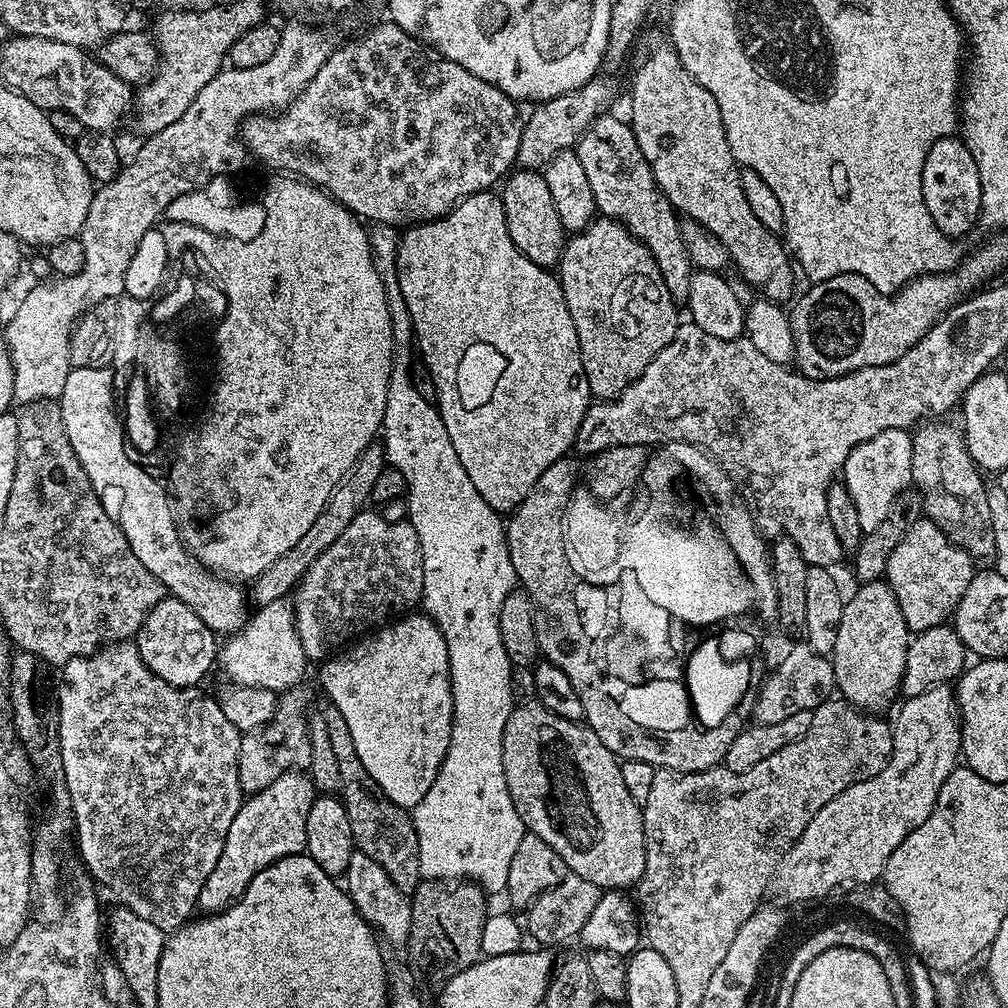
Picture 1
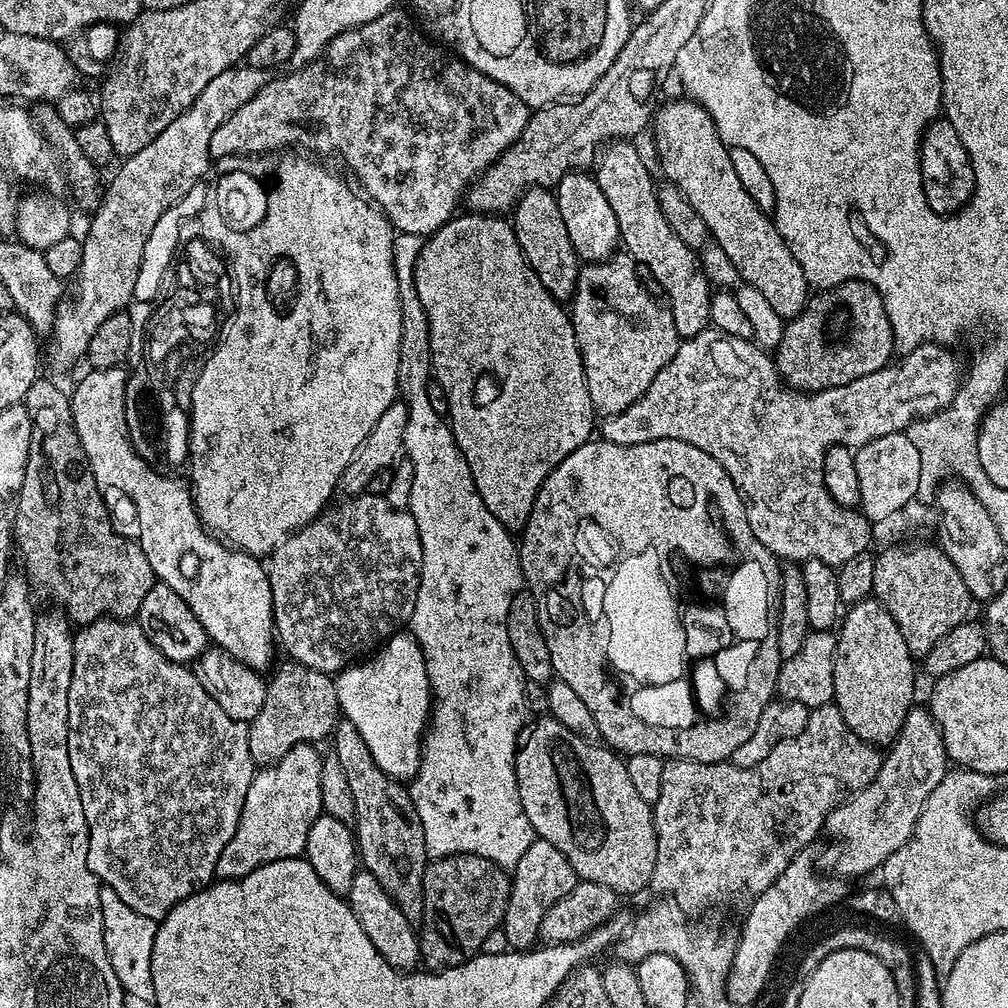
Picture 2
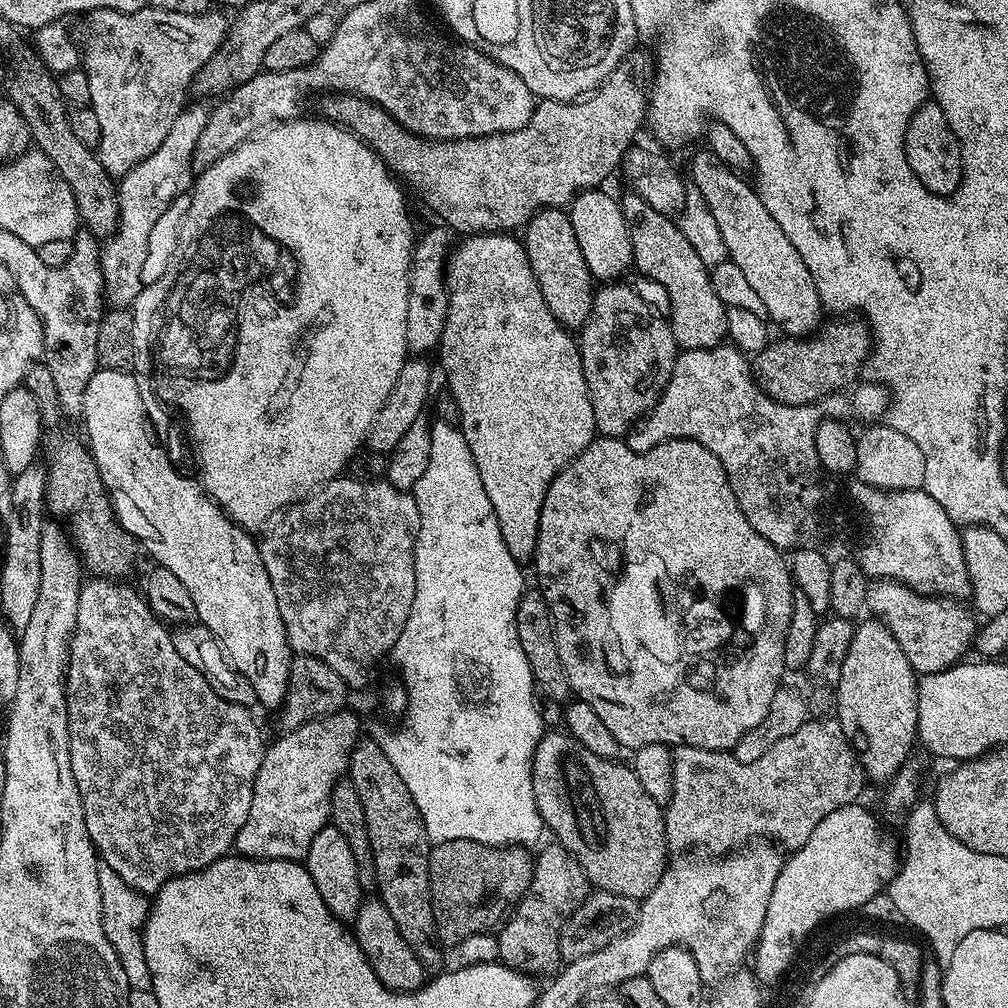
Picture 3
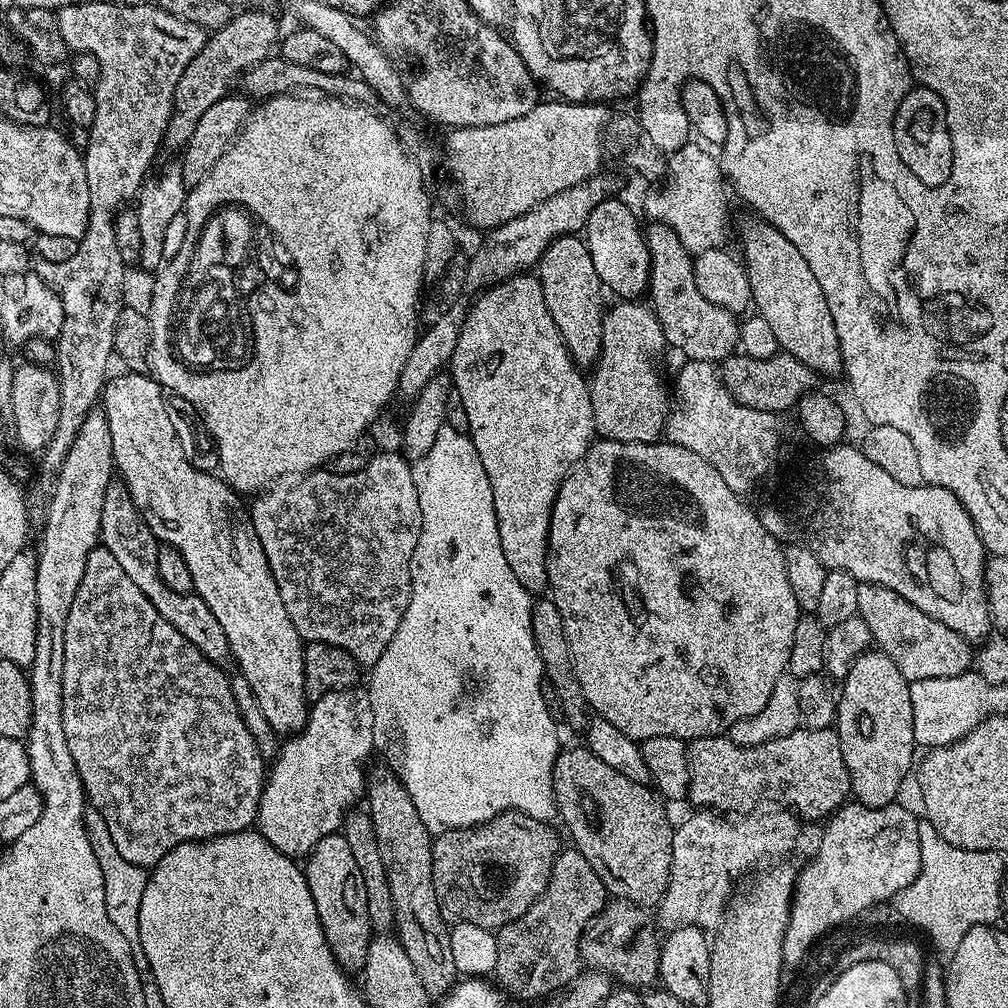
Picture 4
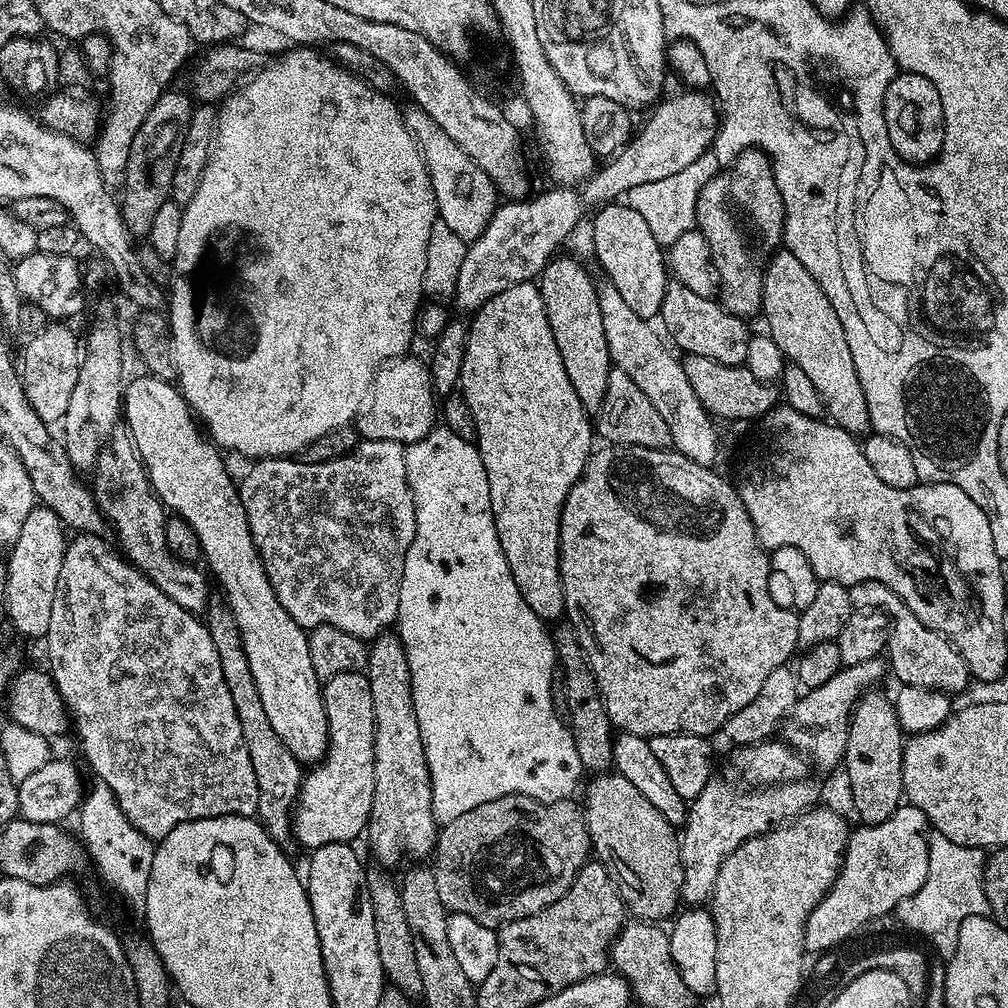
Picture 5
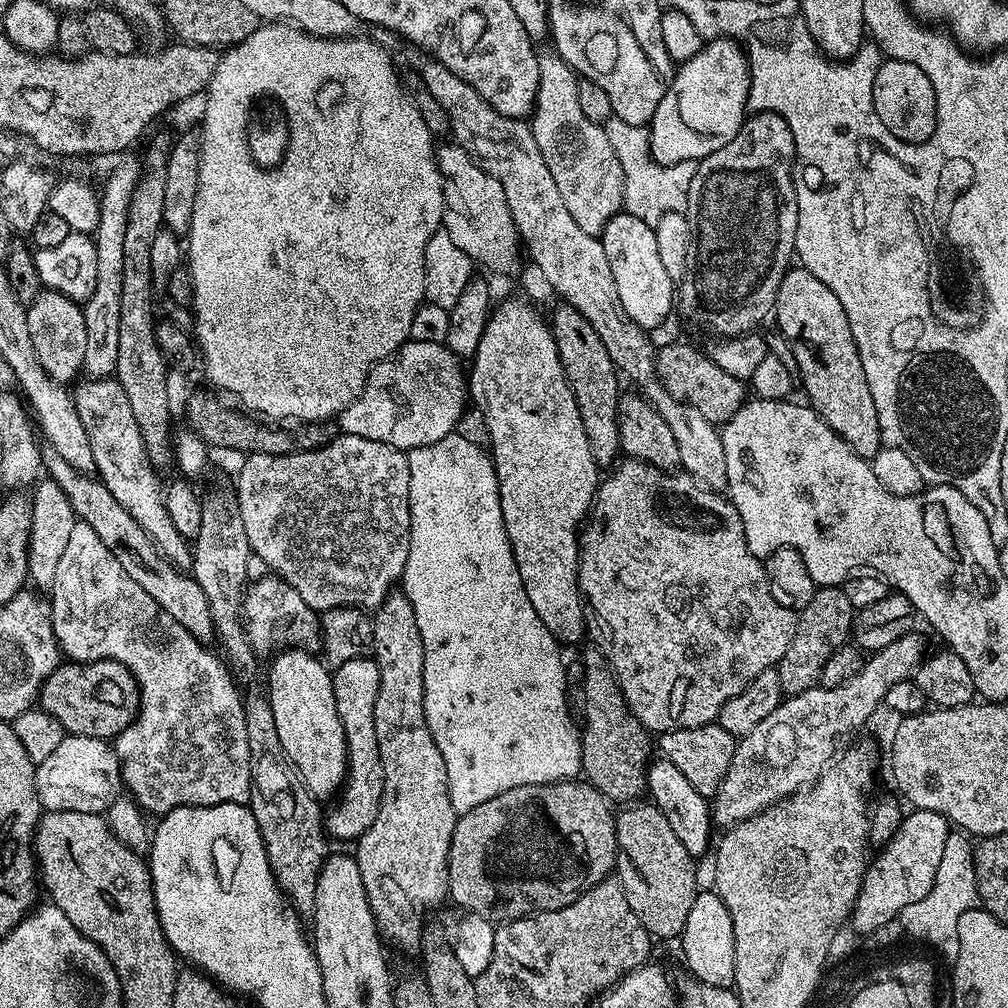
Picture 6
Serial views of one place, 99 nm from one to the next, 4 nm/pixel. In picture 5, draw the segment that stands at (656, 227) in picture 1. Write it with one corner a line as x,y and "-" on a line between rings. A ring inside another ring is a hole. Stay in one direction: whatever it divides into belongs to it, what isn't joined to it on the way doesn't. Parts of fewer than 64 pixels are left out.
669,279
668,289
662,298
662,306
660,307
659,319
664,320
663,331
670,337
671,343
677,349
681,348
681,353
691,354
693,356
701,356
702,358
710,358
714,362
722,362
726,366
741,366
746,358
746,350
750,346
752,336
748,332
749,321
743,316
735,316
726,311
723,304
715,299
703,296
702,294
694,294
694,290
690,290
690,286
682,286
682,282
678,279

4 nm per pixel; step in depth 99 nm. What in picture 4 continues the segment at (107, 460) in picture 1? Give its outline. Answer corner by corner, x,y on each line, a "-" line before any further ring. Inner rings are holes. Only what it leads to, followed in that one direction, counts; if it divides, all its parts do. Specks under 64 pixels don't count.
140,370
125,373
125,376
113,375
105,383
102,393
102,411
110,426
115,471
128,485
128,493
157,541
178,549
182,558
186,558
195,595
200,596
202,602
210,606
210,614
218,618
218,626
222,626
228,639
231,659
236,659
239,675
250,682
254,698
258,698
258,706
262,706
262,714
266,714
266,722
270,722
277,737
291,737
301,732
308,721
310,697
304,691
305,641
300,639
298,630
294,630
290,614
286,614
282,594
278,594
278,582
274,582
270,562
266,562
266,550
262,550
262,542
258,542
251,511
246,510
246,504
240,501
243,500
241,493
234,491
223,478
195,468
184,457
184,448
168,417
168,404
164,401
166,392
159,382

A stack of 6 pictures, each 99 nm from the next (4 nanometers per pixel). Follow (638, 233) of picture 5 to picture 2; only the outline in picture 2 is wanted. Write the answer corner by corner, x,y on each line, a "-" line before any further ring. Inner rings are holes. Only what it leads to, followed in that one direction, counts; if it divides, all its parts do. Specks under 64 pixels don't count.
587,171
568,172
555,186
558,210
562,214
562,222
566,222
566,231
570,233
570,242
577,256
584,262
606,260
621,247
618,218
614,218
606,194
598,186
598,182

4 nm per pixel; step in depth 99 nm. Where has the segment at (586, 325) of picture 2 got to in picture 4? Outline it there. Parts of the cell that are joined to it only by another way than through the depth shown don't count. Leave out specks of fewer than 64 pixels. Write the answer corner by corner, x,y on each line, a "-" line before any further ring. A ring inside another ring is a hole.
616,302
604,313
602,322
602,350
590,376
588,393
594,410
595,435
606,440
621,440
631,444
654,444
664,436
664,424
670,411
670,392
664,389
660,376
655,372
656,358
666,348
660,319
644,302

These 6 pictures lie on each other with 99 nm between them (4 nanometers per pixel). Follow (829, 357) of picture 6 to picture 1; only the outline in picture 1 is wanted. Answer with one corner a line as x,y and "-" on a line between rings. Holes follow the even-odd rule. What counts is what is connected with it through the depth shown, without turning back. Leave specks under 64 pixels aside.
664,44
649,50
632,80
630,123
634,138
638,138
638,146
672,207
722,240
745,285
757,288
765,300
791,301
797,276
793,261
785,241
758,222
746,194
742,194
740,168
722,126
722,110
714,102
714,94
682,66
676,49

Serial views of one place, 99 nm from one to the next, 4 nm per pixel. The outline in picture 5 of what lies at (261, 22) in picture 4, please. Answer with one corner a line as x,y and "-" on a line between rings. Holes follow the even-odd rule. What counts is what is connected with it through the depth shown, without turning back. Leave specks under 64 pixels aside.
164,92
158,102
150,106
150,114
146,114
142,126
138,126
134,142
130,142
130,158
124,167
122,181
124,193
118,196
118,203
120,217
132,238
151,237
154,217
172,195
174,166
178,162
178,154
182,154
182,142
186,138
188,119
192,117
194,107
193,97
184,92

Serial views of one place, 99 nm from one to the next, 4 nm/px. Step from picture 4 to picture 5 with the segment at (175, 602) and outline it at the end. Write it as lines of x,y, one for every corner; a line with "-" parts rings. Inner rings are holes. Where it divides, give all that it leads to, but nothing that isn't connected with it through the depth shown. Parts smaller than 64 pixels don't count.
116,430
112,433
106,450
101,452
100,457
96,459
95,476
96,504
110,528
116,531
117,541
115,540
115,543
128,563
138,569
150,582
154,582
154,586
158,586
158,590
162,590
162,594
166,594
166,598
178,602
178,606
182,606
187,612
203,613
210,603
210,597
208,597
209,577
203,571
200,573
196,564
187,564
170,554
170,550
166,546
166,526
164,525
166,509
160,503
156,493
152,491
152,484
148,480
148,471
144,469
144,463
140,461
140,455
136,452
136,445
132,443
132,438
127,431

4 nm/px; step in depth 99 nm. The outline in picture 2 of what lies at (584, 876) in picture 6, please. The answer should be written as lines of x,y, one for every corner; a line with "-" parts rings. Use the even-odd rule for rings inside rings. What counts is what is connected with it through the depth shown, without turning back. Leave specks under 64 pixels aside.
478,854
442,856
427,864
422,878
424,929
421,927
418,932
423,967
453,968
477,955
482,942
503,925
511,889
509,873

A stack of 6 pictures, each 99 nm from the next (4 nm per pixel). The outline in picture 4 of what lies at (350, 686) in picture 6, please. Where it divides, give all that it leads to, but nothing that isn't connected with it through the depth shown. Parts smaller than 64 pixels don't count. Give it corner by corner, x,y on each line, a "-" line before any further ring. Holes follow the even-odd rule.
353,686
315,697
306,726
287,744
267,769
255,827
282,854
304,858
322,838
341,831
344,817
357,807
356,799
365,795
368,759
377,747
367,691

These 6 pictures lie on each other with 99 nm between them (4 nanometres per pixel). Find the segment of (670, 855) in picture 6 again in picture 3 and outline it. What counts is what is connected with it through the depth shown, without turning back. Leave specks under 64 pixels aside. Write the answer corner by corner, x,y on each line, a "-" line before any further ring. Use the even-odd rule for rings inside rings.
548,730
540,737
538,746
532,755
532,781
534,782
534,802
538,806
538,814
542,814
544,827
549,833
553,832
555,839
564,847
574,859
582,866
582,870
588,876
589,885
595,886
599,891
609,892
610,894
622,894
626,898
634,901
641,901
645,896
658,886
658,878
662,878
665,868
670,863
670,849
668,846
668,835
664,829
664,808
646,794
642,782
632,773
631,767
627,763
620,764
619,759
607,760
598,754
590,754
582,742
578,742
573,736
568,735
564,730

